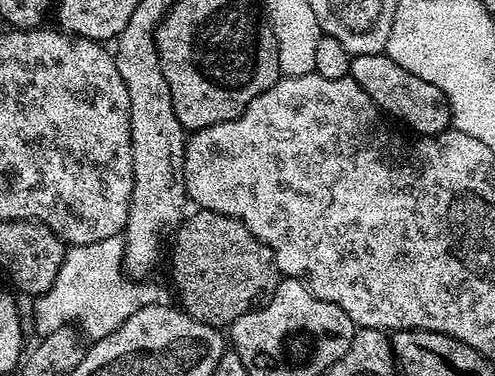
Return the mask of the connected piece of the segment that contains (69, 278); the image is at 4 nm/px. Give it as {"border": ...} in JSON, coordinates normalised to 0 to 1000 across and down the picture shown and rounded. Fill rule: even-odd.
{"border":[[[248,630],[147,654],[131,673],[109,755],[71,795],[75,891],[101,888],[152,862],[172,891],[180,888],[180,902],[212,899],[293,811],[291,771],[283,761],[289,758],[281,747],[263,745],[251,726]]]}

